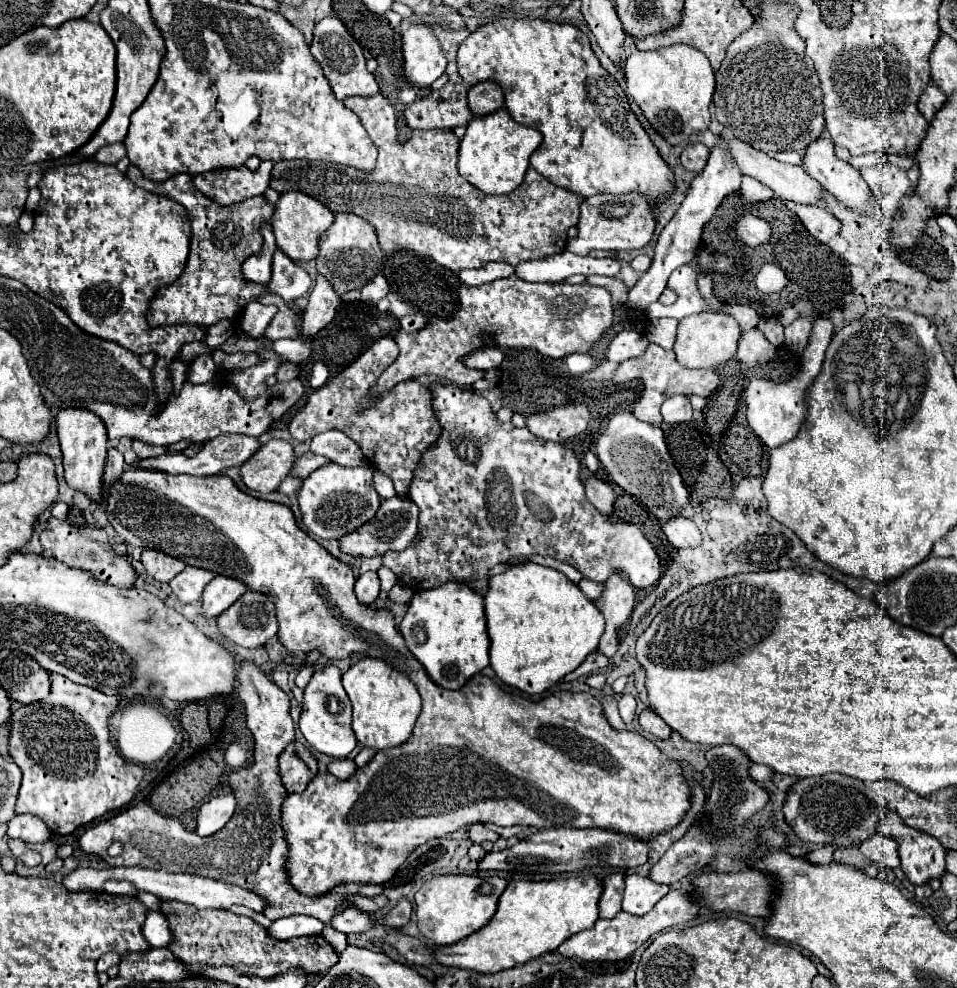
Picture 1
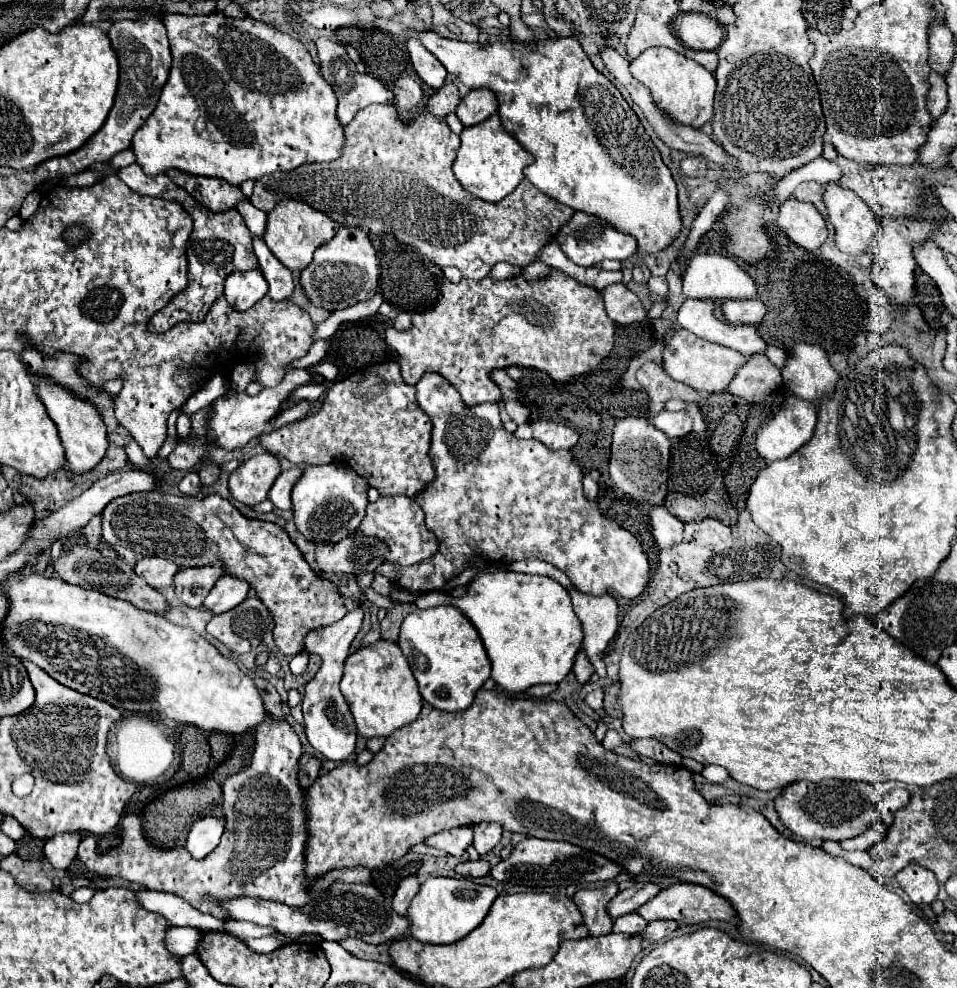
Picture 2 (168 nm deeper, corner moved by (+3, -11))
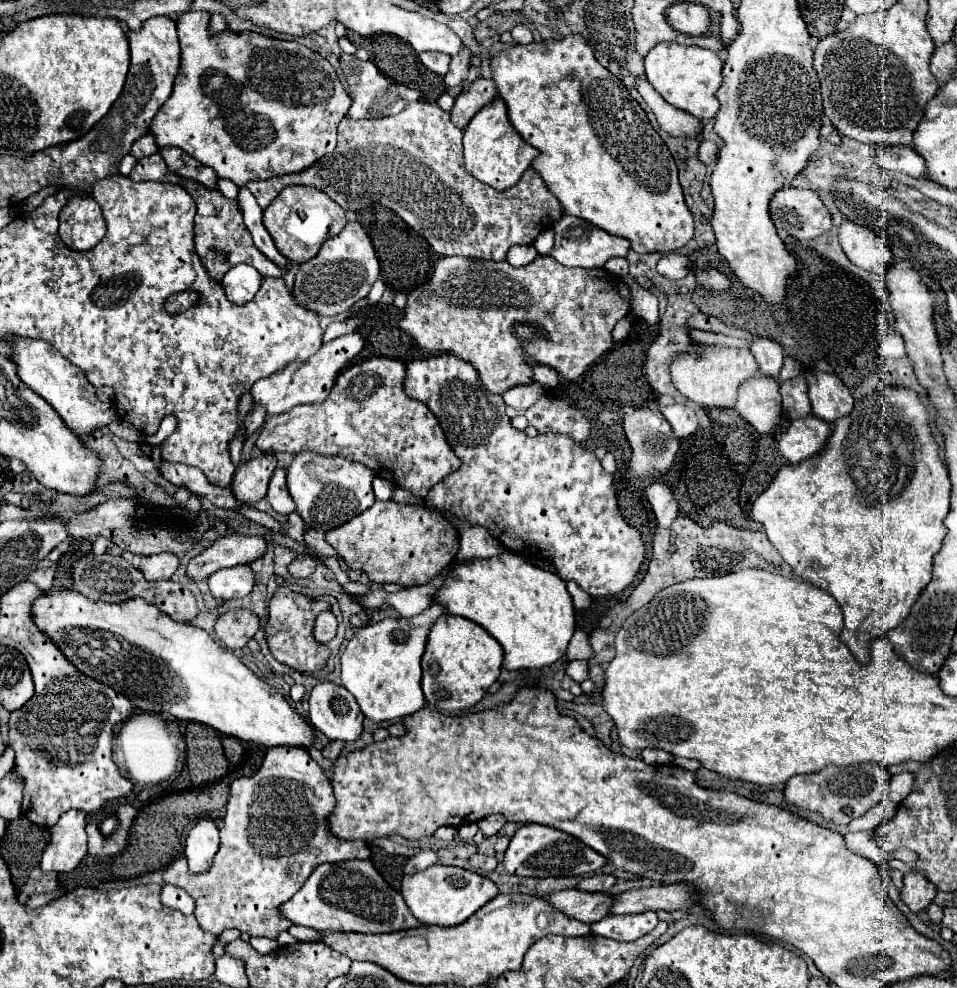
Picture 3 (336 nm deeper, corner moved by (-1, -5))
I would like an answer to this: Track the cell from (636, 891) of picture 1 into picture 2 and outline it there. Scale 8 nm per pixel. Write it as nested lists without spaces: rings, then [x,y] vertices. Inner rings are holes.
[[[631,912],[631,914],[619,916],[613,922],[613,932],[621,932],[621,934],[627,934],[627,936],[635,936],[635,934],[643,932],[645,926],[647,926],[647,920],[643,920],[639,914]]]

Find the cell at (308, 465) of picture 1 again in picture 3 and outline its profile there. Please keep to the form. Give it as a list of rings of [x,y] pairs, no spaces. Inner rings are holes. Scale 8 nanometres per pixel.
[[[277,468],[271,482],[269,482],[269,492],[267,492],[267,502],[277,510],[279,514],[291,514],[295,510],[295,502],[287,490],[287,470]]]

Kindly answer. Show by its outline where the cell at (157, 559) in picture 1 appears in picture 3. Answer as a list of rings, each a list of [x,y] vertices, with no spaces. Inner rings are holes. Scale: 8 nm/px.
[[[131,552],[121,554],[127,562],[131,562],[137,570],[143,572],[149,580],[169,580],[173,572],[179,568],[179,558],[173,552],[161,552],[155,556],[139,556]]]

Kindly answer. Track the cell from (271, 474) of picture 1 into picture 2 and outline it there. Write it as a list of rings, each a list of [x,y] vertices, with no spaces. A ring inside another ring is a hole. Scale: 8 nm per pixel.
[[[263,452],[257,454],[229,476],[229,492],[235,500],[247,506],[255,506],[267,498],[267,492],[275,478],[281,474],[281,466],[277,456]]]

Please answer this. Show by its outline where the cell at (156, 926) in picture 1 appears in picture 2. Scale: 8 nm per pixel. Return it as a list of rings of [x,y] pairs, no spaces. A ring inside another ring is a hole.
[[[173,926],[167,930],[165,946],[169,948],[169,952],[173,952],[177,956],[187,956],[187,954],[195,952],[195,948],[199,944],[199,936],[201,936],[201,930],[197,930],[197,928]]]

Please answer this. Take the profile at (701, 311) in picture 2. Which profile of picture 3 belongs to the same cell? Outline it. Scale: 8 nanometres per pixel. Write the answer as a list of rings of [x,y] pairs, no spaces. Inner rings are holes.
[[[753,336],[749,340],[749,350],[755,356],[759,370],[767,376],[779,376],[779,370],[783,366],[783,350],[777,342],[761,336]]]

